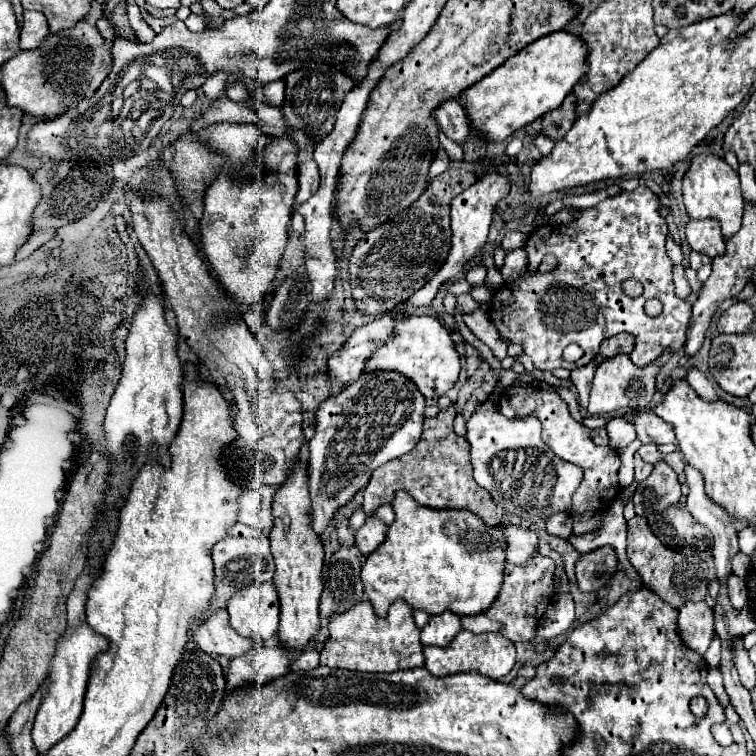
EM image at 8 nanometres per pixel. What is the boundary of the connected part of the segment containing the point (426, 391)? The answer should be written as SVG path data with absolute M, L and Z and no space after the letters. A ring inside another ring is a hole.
M422 315L422 317L406 317L396 325L396 337L380 347L370 359L366 369L392 369L404 373L410 381L414 381L424 397L440 397L446 391L450 391L460 373L460 355L456 351L456 345L446 331L444 325L440 325L438 319Z

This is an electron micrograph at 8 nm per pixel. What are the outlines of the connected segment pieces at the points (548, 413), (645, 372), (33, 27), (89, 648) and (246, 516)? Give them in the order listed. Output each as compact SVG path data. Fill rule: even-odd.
M512 385L504 389L498 409L504 417L524 417L524 415L534 415L542 421L542 441L564 461L572 461L582 467L584 479L576 493L572 495L572 509L574 513L584 513L584 511L604 511L606 503L612 501L618 491L618 467L620 467L620 457L614 449L610 447L600 447L588 437L588 427L580 425L578 421L572 419L568 405L562 401L562 397L556 391L544 391L540 387L518 387Z
M616 355L612 359L606 359L598 365L594 379L592 379L592 389L590 389L590 405L588 413L590 415L604 415L604 413L614 413L622 407L636 407L636 401L640 399L642 391L652 393L654 397L654 375L660 371L660 363L648 365L644 369L636 367L628 355Z
M24 11L22 29L20 29L20 49L36 49L48 35L46 17L38 11Z
M82 623L78 629L66 629L66 633L58 639L56 653L50 663L48 693L42 699L32 729L32 739L38 749L38 755L44 755L52 745L56 745L76 727L82 715L82 701L90 677L90 663L104 649L108 649L108 641L104 641L104 637L98 637L98 633L94 633L86 623Z
M260 487L256 491L248 491L240 497L240 523L246 523L256 529L272 529L272 501L276 487Z

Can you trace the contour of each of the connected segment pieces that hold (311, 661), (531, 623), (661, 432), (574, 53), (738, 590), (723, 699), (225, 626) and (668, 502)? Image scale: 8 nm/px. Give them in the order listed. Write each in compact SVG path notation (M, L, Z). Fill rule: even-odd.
M306 649L304 653L298 655L296 661L292 661L290 669L292 669L292 671L312 671L312 669L316 669L318 665L320 665L318 651L314 651L314 649Z
M534 555L526 565L510 565L506 563L504 569L504 583L498 599L494 605L478 615L478 617L464 617L462 627L472 633L502 633L512 643L524 641L530 643L536 637L536 627L546 613L546 607L554 595L554 561L544 555Z
M640 413L636 415L636 431L638 431L638 439L642 443L674 443L676 437L672 433L672 425L668 425L666 421L662 421L660 417L656 417L656 413Z
M556 31L532 45L526 45L520 53L512 55L504 65L460 95L470 129L478 129L478 133L488 141L502 141L516 129L560 107L564 97L574 89L580 77L584 77L584 71L588 71L586 57L588 47L582 37L568 31Z
M732 575L728 579L728 593L730 593L730 603L736 607L736 609L742 609L746 603L748 603L748 589L746 589L746 583L744 579Z
M717 667L709 669L707 683L714 690L717 699L723 707L730 704L730 699L723 686L722 674Z
M216 611L208 621L194 629L194 641L208 655L224 655L228 659L240 657L256 647L250 639L238 635L230 623L226 611Z
M656 463L654 471L648 479L644 479L634 493L636 515L646 517L656 511L664 511L680 501L680 481L678 475L666 465Z

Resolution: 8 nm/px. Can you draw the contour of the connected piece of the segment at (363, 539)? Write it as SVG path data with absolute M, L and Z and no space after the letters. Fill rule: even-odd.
M370 517L366 519L364 527L360 527L356 531L356 547L368 555L372 553L376 547L380 547L384 543L384 537L386 537L386 531L388 531L388 525L378 519L378 517Z

